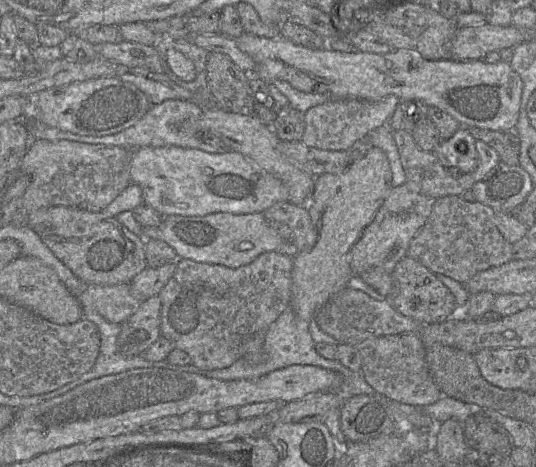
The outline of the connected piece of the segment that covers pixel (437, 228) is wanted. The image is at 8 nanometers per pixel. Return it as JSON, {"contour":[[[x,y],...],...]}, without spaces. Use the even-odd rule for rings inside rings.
{"contour":[[[446,196],[435,200],[429,219],[409,244],[407,257],[464,285],[477,273],[511,261],[512,247],[497,228],[491,207]]]}

